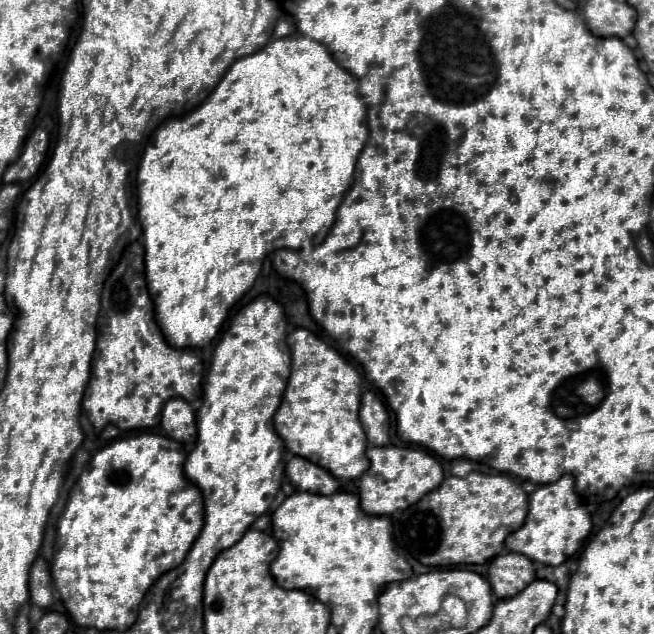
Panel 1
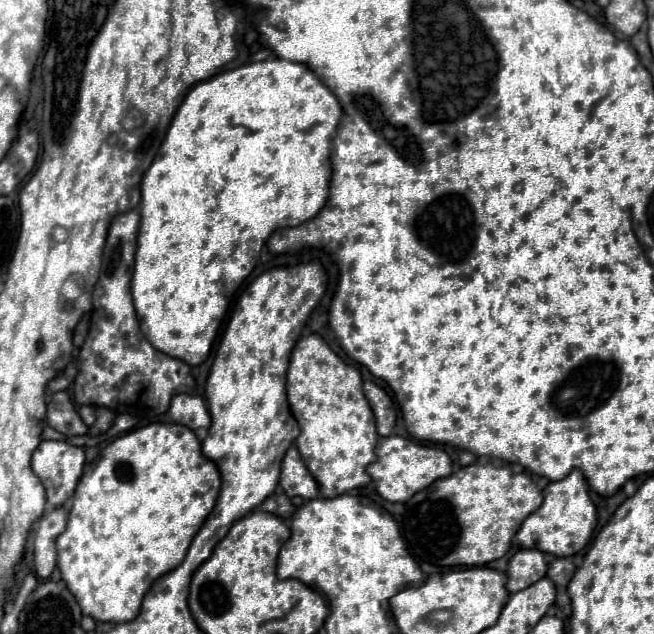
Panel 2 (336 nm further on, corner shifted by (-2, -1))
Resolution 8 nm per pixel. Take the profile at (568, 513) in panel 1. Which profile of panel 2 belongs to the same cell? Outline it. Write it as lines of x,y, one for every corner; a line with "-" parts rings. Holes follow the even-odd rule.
573,469
565,479
551,481
543,489
543,505
533,511
517,531
517,541
525,549
539,549
557,557
569,557
581,551
597,525
597,511
589,497
585,477
579,469

